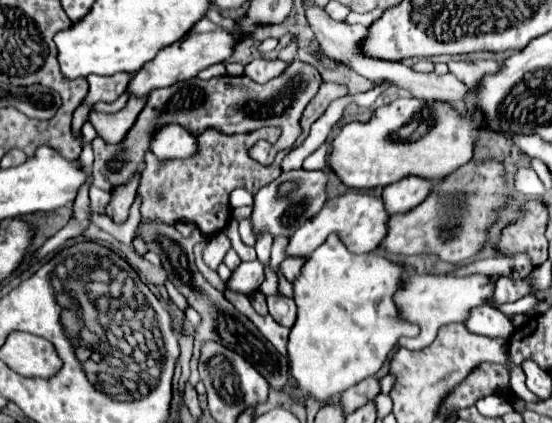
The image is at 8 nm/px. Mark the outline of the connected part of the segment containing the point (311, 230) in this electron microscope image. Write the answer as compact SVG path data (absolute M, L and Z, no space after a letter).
M348 192L344 196L338 196L332 202L326 202L324 208L314 218L310 218L302 228L298 228L298 232L294 232L286 248L288 250L286 256L308 260L310 254L318 246L322 246L330 234L336 234L352 254L372 252L378 248L378 244L386 234L386 220L388 220L388 214L384 212L382 198L368 196L364 192Z

